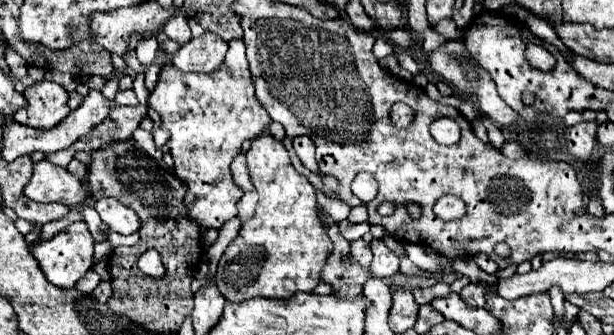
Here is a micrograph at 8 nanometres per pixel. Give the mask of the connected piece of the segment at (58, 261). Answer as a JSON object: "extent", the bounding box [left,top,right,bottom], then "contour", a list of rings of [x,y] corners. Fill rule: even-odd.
{"extent":[33,221,93,289],"contour":[[[85,221],[69,225],[65,231],[59,231],[47,241],[39,241],[33,245],[33,255],[39,261],[39,267],[43,269],[47,281],[51,281],[55,287],[71,289],[75,283],[91,269],[93,265],[93,237],[87,229]]]}

